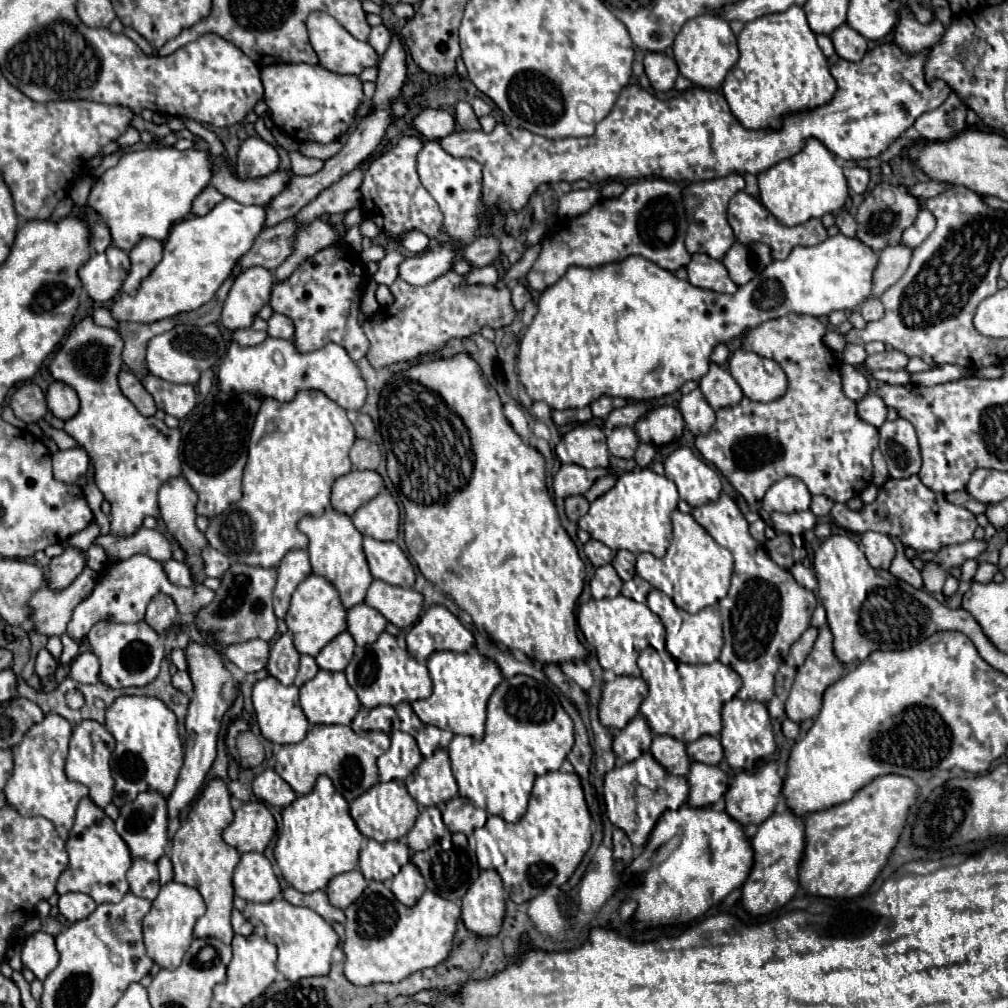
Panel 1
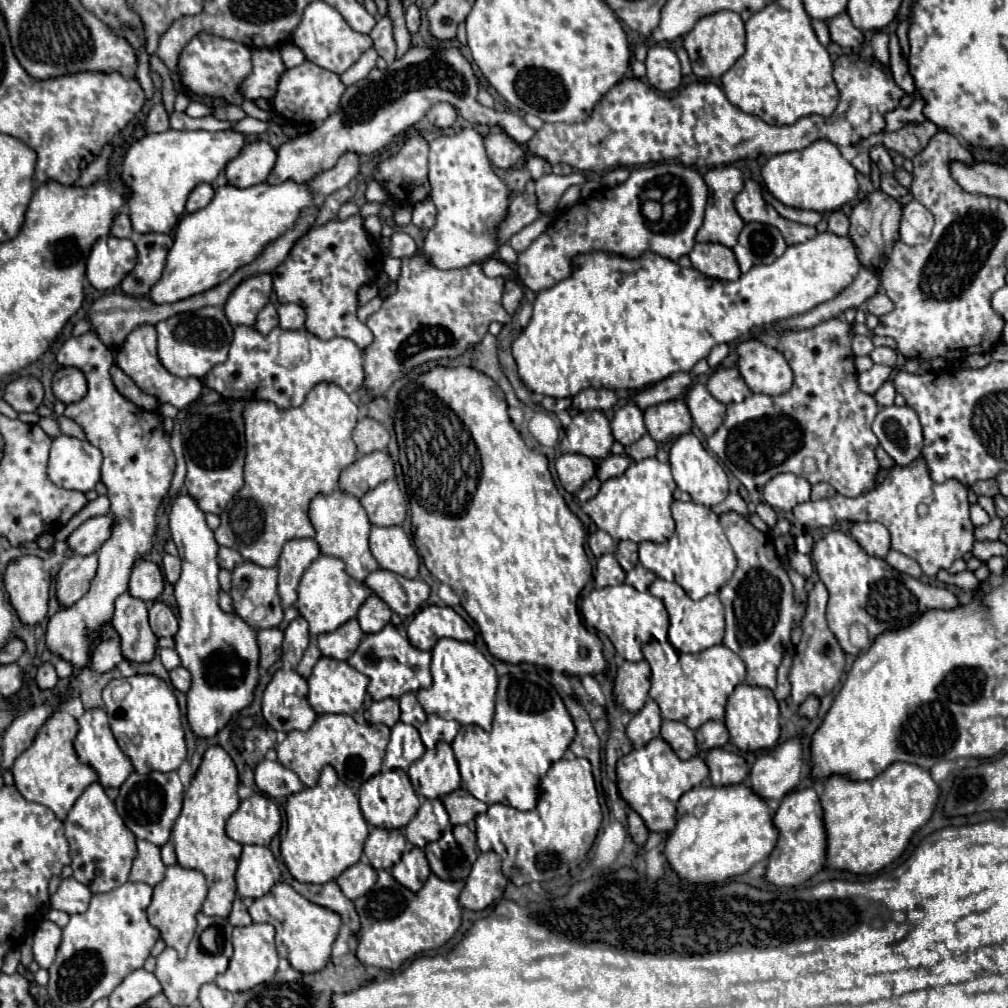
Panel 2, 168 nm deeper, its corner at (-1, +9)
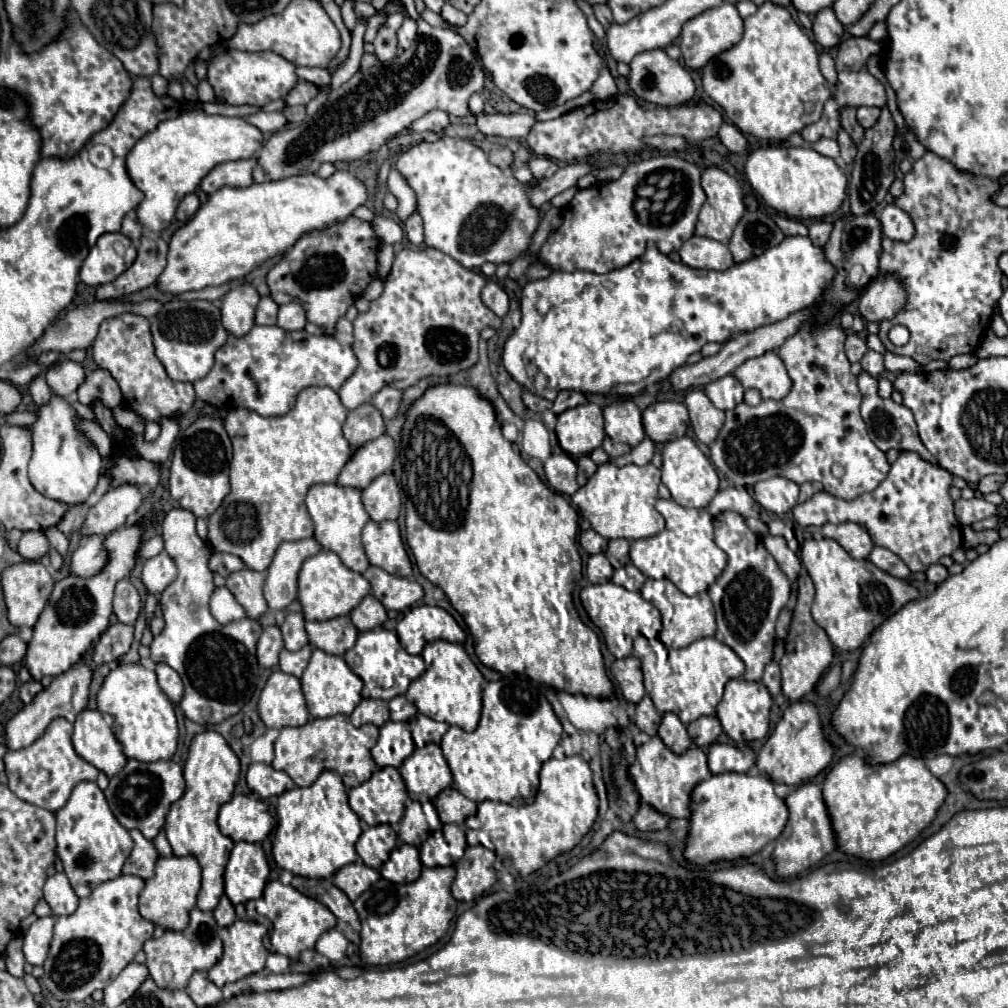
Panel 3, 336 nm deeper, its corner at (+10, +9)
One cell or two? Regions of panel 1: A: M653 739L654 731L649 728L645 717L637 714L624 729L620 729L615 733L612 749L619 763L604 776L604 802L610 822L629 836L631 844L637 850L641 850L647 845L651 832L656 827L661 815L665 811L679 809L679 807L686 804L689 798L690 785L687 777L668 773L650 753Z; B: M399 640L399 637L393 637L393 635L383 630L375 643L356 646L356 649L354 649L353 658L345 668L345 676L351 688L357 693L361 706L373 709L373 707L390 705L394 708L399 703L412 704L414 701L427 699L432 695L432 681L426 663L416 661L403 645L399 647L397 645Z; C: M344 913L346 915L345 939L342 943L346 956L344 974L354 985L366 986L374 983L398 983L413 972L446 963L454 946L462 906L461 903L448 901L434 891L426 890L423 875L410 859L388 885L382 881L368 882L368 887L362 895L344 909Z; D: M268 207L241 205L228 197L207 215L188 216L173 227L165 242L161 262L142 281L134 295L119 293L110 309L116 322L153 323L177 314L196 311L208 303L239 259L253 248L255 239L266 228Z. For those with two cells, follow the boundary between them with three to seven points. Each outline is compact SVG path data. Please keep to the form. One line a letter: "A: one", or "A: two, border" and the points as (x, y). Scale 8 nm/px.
A: two, border (649, 751), (646, 750), (633, 760), (619, 762)
B: one
C: two, border (388, 884), (394, 896), (407, 906), (415, 903), (426, 890)
D: one

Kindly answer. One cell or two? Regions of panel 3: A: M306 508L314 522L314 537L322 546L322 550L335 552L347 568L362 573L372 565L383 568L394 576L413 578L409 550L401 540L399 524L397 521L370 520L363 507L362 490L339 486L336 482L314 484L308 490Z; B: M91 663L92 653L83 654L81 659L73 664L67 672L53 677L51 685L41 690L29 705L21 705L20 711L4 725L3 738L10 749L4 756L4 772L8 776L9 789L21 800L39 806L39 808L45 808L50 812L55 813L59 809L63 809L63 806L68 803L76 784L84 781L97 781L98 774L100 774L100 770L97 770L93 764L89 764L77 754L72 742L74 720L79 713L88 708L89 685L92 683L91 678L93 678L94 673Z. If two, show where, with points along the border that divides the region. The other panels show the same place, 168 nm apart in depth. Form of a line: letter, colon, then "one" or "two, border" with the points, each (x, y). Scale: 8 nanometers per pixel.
A: two, border (369, 519), (362, 527), (361, 542), (370, 564)
B: two, border (73, 723), (65, 717), (56, 717), (44, 732), (31, 743), (25, 747), (10, 750)

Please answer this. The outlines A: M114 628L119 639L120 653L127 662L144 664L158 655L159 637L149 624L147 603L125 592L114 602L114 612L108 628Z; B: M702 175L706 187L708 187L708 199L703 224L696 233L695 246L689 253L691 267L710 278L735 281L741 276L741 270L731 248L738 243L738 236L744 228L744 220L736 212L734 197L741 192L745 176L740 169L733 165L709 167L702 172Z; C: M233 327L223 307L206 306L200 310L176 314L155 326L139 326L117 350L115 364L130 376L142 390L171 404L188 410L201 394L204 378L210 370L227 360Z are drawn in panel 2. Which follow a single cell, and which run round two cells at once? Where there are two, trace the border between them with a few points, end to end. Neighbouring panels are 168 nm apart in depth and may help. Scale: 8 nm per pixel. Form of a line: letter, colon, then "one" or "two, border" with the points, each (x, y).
A: one
B: two, border (695, 243), (710, 241), (721, 243), (730, 249)
C: two, border (155, 326), (157, 359), (175, 375), (180, 377), (192, 376), (203, 380)

